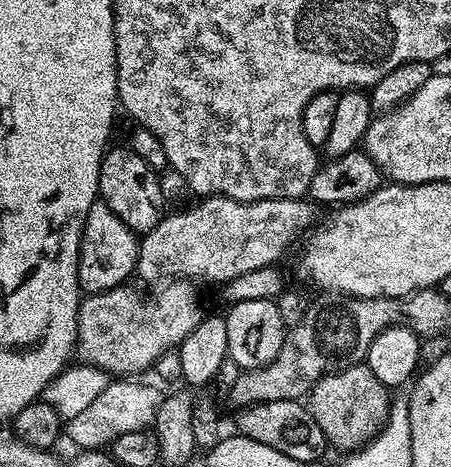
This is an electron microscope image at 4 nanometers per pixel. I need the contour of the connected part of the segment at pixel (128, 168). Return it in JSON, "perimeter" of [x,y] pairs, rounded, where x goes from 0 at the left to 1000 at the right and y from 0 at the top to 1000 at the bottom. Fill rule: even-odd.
{"perimeter":[[[282,313],[242,315],[226,338],[226,355],[217,373],[217,398],[222,400],[220,426],[231,430],[279,484],[304,501],[317,501],[341,493],[350,475],[366,460],[364,411],[355,405],[355,385],[348,362],[333,358],[322,343],[306,338],[297,321]]]}

